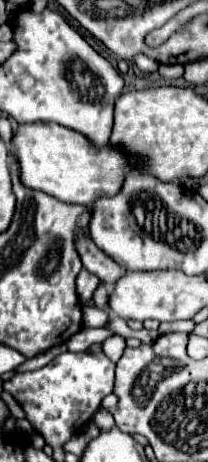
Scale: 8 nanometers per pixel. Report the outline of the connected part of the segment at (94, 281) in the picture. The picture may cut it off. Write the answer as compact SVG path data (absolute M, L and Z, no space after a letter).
M82 268L80 274L78 274L78 280L76 280L76 288L78 288L78 296L80 296L80 300L82 300L82 302L90 300L98 284L100 284L98 276L94 276L92 272L86 272L86 270Z

